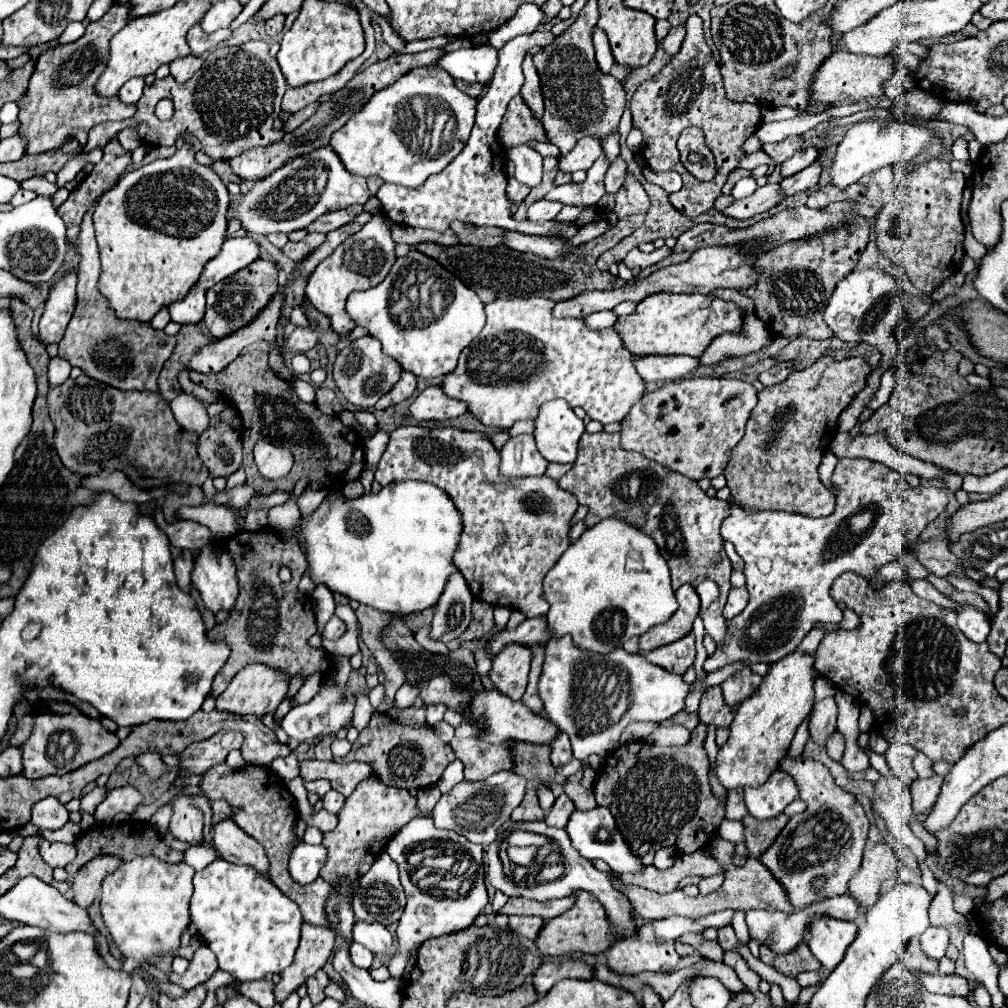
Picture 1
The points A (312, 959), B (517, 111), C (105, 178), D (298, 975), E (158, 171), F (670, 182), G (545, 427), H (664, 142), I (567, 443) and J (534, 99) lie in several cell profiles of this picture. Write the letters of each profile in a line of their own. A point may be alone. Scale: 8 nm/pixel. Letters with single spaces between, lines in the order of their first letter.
A D
B
C
E
F
G I
H
J

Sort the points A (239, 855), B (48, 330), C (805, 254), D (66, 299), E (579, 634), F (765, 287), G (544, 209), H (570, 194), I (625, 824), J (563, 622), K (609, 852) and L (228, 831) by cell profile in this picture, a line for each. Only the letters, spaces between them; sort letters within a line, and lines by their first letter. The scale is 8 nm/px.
A L
B D
C F
E J
G
H
I
K

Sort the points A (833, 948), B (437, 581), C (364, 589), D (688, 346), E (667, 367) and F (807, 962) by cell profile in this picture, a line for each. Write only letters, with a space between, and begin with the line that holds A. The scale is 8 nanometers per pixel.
A
B C
D
E
F

